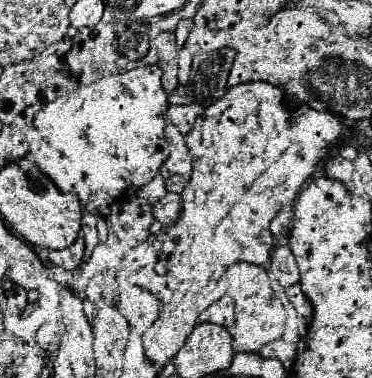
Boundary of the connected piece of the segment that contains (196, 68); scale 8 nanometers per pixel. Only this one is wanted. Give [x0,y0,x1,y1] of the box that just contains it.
[183,47,235,107]

